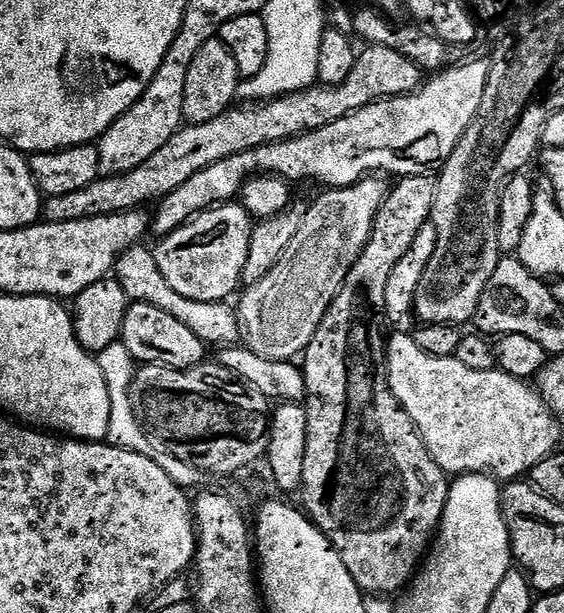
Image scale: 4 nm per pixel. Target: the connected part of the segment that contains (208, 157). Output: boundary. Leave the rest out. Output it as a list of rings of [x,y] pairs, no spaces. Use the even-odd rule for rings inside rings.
[[[373,44],[364,47],[356,55],[355,65],[345,82],[330,86],[312,86],[276,100],[240,103],[222,112],[204,124],[187,124],[153,154],[141,166],[120,176],[103,176],[94,180],[85,190],[73,190],[73,194],[48,196],[43,201],[42,219],[48,224],[77,222],[85,218],[112,216],[118,212],[133,212],[142,209],[143,204],[158,202],[168,196],[177,186],[189,182],[193,174],[245,150],[287,140],[317,130],[337,118],[345,118],[350,112],[361,110],[375,100],[388,100],[391,96],[408,96],[424,83],[425,72],[413,61],[397,50]]]

